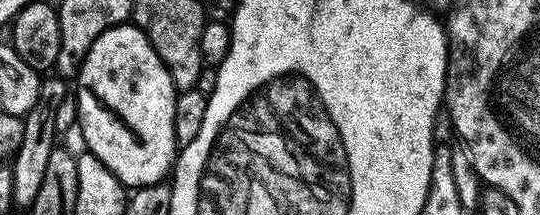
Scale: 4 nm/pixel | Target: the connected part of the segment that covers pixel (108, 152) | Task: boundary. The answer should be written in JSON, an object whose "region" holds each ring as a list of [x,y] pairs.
{"region":[[[133,24],[113,26],[108,32],[96,36],[96,44],[88,48],[88,56],[84,56],[84,64],[78,69],[76,85],[77,125],[80,130],[82,126],[85,149],[95,154],[127,188],[151,186],[163,181],[176,161],[174,121],[179,91],[175,90],[168,68],[160,56],[156,56],[156,48],[152,48],[148,36]]]}

